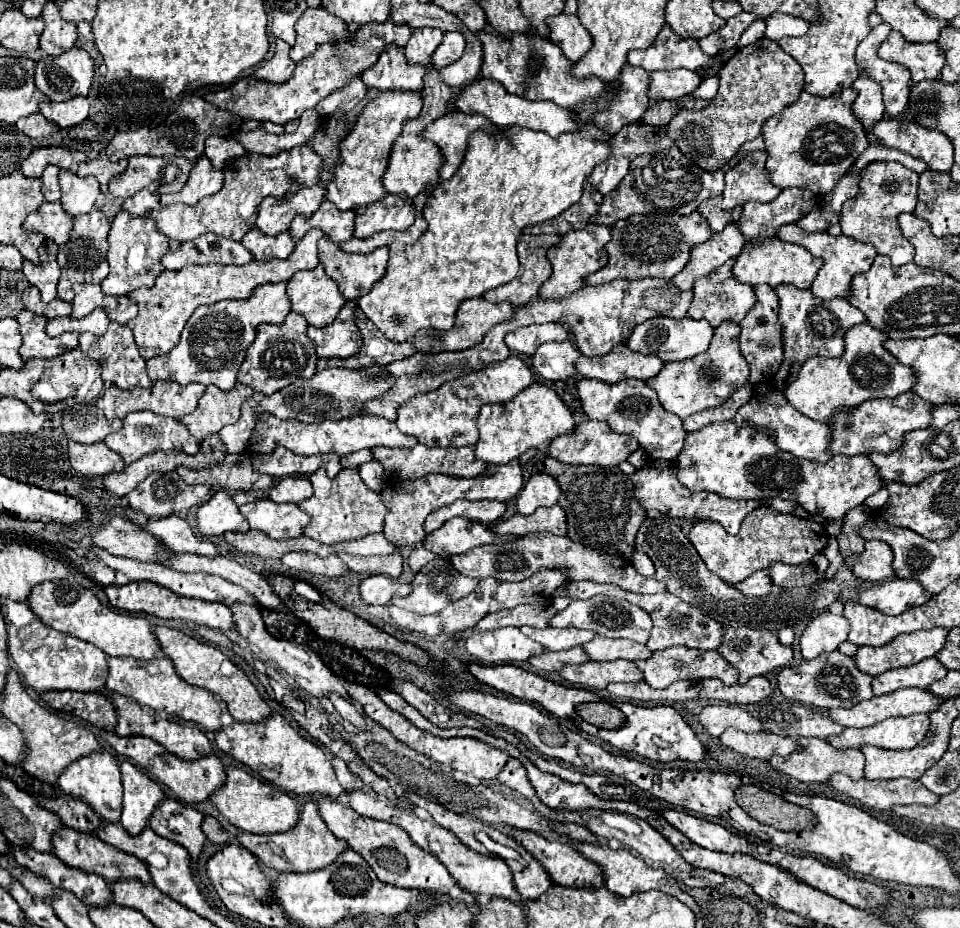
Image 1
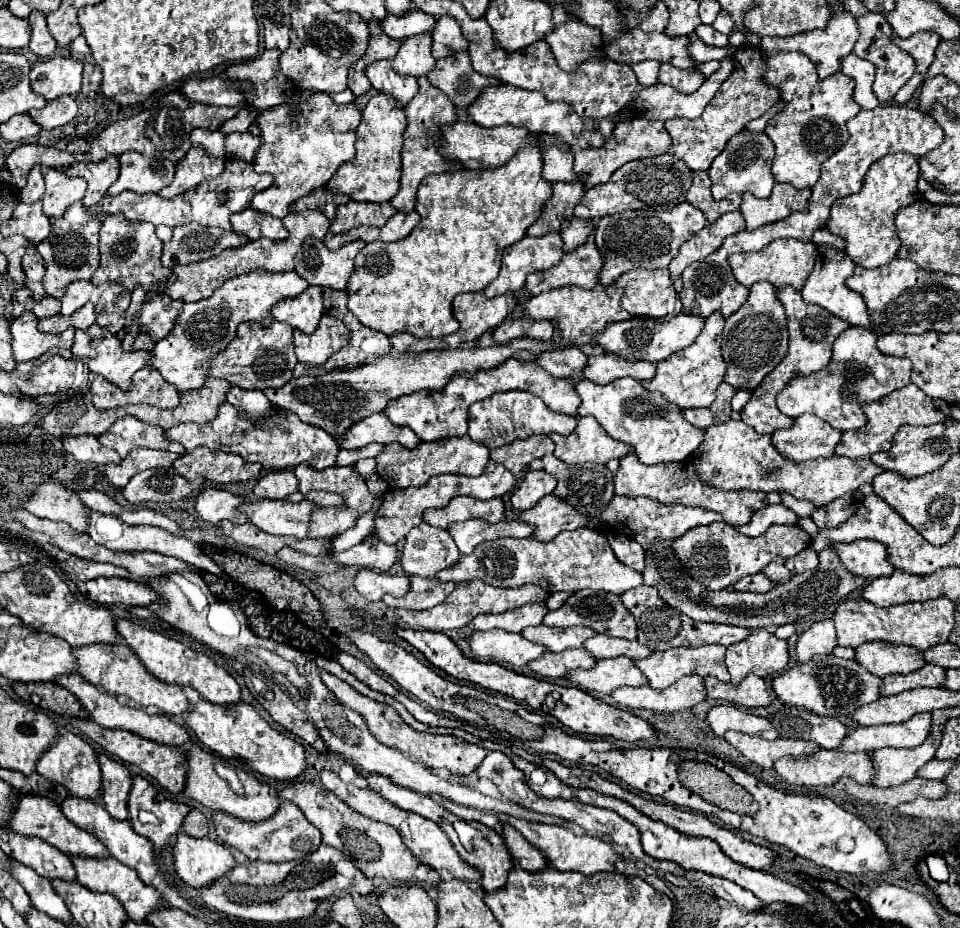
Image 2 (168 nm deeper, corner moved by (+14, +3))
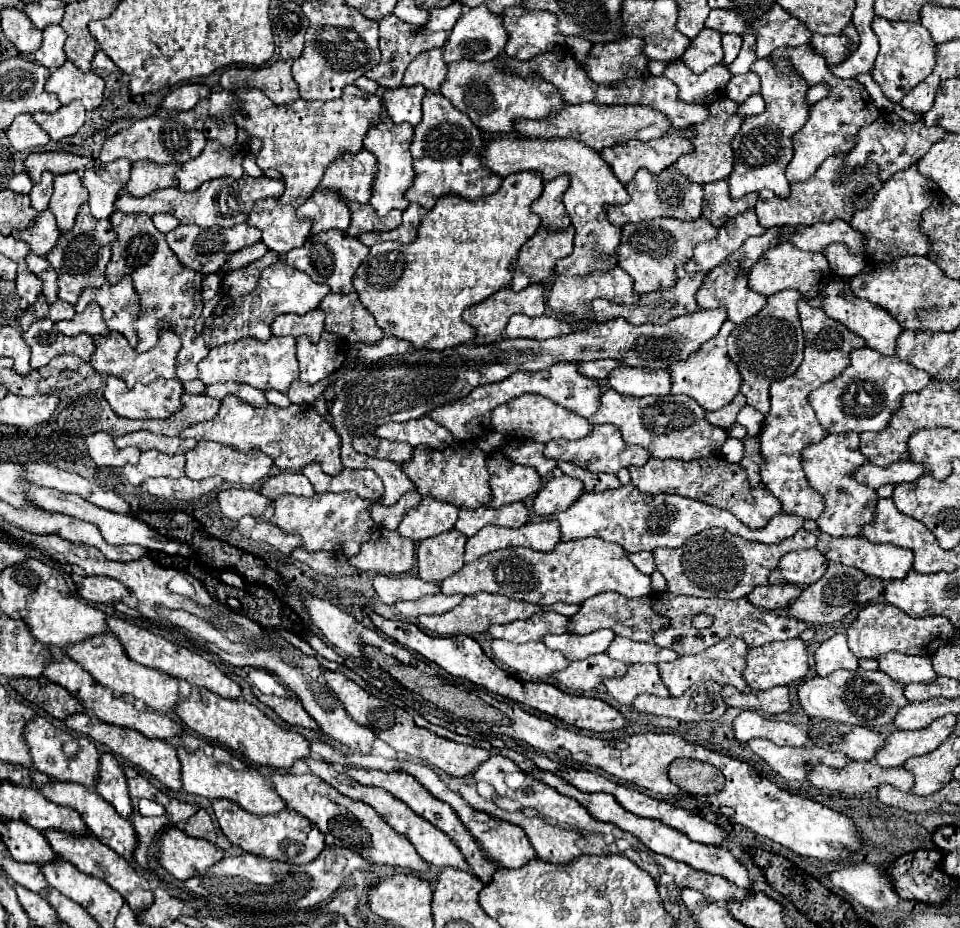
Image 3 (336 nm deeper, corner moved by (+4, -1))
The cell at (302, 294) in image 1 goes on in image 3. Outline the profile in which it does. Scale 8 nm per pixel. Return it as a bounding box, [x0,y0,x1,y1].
[271,309,325,341]

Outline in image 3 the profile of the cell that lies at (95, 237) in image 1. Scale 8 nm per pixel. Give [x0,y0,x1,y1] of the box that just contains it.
[47,205,115,305]

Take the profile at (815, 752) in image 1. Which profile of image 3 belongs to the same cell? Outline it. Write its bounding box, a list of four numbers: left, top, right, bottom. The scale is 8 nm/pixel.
[809,761,915,793]

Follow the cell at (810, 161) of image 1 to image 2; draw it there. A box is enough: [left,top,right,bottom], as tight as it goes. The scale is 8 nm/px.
[765,51,861,189]

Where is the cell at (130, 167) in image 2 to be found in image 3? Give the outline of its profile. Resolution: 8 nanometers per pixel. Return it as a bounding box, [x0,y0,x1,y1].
[121,161,179,197]

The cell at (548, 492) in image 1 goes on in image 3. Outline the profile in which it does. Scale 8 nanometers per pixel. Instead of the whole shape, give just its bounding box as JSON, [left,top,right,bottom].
[533,475,585,517]

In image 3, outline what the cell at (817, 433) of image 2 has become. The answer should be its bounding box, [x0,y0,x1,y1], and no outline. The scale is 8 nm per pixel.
[803,433,877,537]

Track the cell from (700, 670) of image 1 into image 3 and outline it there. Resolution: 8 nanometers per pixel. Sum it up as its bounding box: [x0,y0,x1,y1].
[659,637,751,697]

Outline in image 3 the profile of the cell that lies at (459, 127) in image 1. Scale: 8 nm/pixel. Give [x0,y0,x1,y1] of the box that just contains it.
[483,139,631,277]

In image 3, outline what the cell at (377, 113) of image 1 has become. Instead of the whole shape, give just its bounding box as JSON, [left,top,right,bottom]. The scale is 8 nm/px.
[365,119,413,217]

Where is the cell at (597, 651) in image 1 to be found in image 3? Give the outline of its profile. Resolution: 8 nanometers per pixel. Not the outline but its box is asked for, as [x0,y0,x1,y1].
[607,637,679,663]

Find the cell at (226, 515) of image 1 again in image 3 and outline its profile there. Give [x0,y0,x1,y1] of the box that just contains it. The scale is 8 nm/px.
[219,487,275,521]

